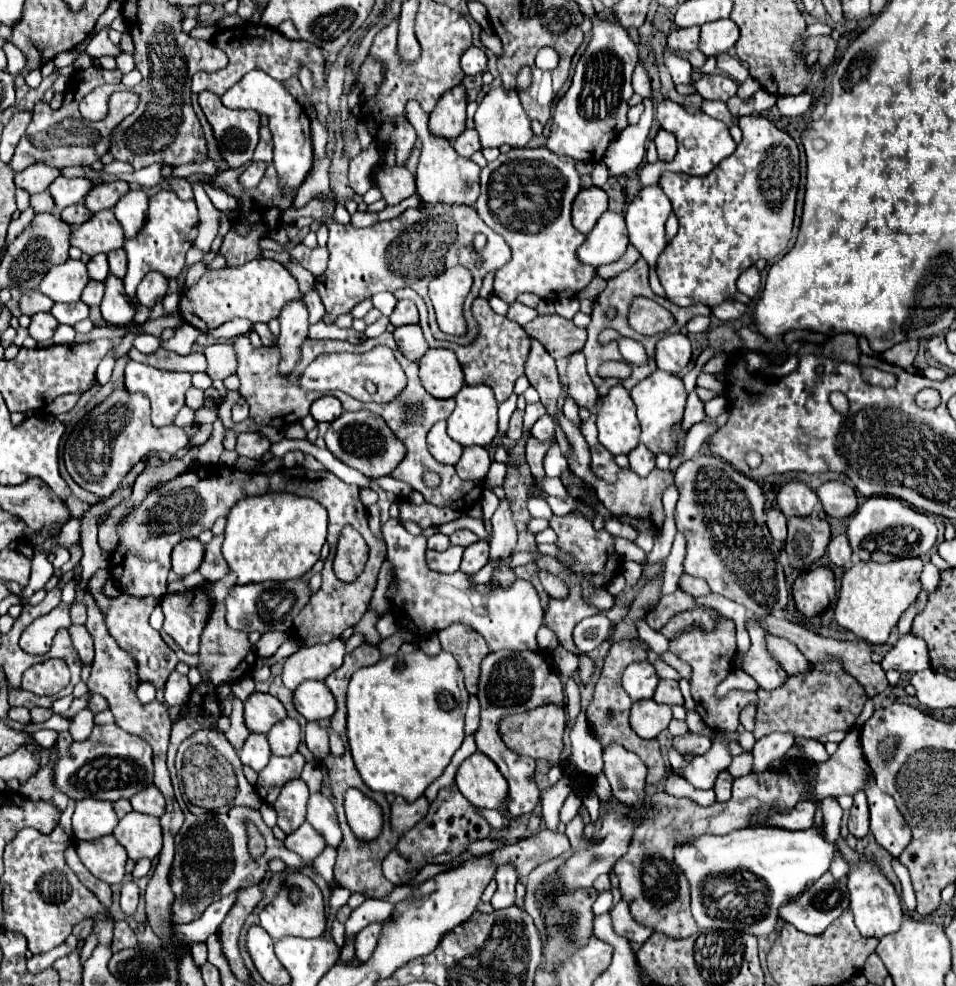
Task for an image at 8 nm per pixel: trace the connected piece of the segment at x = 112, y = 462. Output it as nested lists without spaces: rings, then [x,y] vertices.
[[[118,388],[104,402],[100,402],[86,416],[82,416],[78,420],[78,424],[72,428],[72,432],[68,434],[68,438],[64,442],[64,464],[66,464],[68,474],[72,476],[72,480],[78,486],[82,486],[84,490],[104,498],[104,496],[110,496],[118,488],[122,478],[132,470],[132,466],[138,464],[142,458],[146,458],[150,452],[164,450],[164,452],[174,456],[189,443],[190,440],[186,432],[174,424],[168,425],[166,428],[152,426],[152,422],[150,422],[150,400],[146,400],[146,396],[142,396],[140,392],[132,394],[126,388]]]

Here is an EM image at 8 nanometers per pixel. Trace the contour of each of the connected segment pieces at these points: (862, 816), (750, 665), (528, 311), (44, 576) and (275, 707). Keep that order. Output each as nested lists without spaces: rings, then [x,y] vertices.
[[[858,792],[854,796],[854,806],[850,810],[848,830],[858,840],[868,834],[868,802],[866,802],[866,794],[864,792]]]
[[[750,620],[746,628],[750,634],[750,650],[744,656],[742,670],[746,674],[750,674],[758,682],[758,686],[762,686],[764,690],[770,692],[770,690],[782,686],[782,682],[786,680],[788,674],[770,656],[768,646],[766,646],[766,638],[764,638],[764,630],[760,628],[760,624],[756,620]]]
[[[512,302],[512,304],[510,304],[508,318],[510,318],[510,320],[514,320],[514,322],[518,322],[520,326],[528,324],[528,322],[530,322],[530,320],[534,320],[536,316],[538,316],[538,312],[536,312],[534,308],[528,308],[528,306],[520,304],[520,302]]]
[[[36,552],[34,554],[34,564],[32,564],[32,578],[30,584],[22,590],[22,598],[30,598],[34,592],[44,588],[44,584],[52,578],[52,562],[50,562],[50,552]]]
[[[254,692],[244,702],[244,720],[250,732],[268,734],[270,728],[286,718],[286,710],[282,702],[270,694]]]

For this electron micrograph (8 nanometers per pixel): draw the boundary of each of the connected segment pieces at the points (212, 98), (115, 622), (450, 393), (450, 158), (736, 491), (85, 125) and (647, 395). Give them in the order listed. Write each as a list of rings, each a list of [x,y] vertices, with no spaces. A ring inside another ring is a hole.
[[[202,92],[198,96],[198,104],[206,116],[206,120],[210,122],[212,130],[214,130],[214,138],[218,142],[218,150],[222,160],[226,160],[228,168],[240,168],[244,164],[248,164],[252,160],[254,148],[258,144],[258,128],[260,128],[260,114],[254,110],[230,110],[224,108],[220,98],[212,92]]]
[[[98,570],[90,584],[88,584],[88,590],[90,594],[96,598],[96,604],[100,606],[100,610],[104,612],[106,616],[106,624],[108,624],[108,630],[110,634],[114,636],[114,640],[118,642],[118,646],[122,650],[126,650],[128,654],[132,654],[136,660],[138,660],[138,674],[140,674],[140,680],[150,680],[154,682],[156,688],[160,688],[170,672],[174,670],[174,666],[178,664],[178,658],[176,654],[166,646],[166,642],[160,638],[160,634],[156,630],[152,630],[152,626],[148,624],[148,618],[154,610],[154,606],[158,604],[158,598],[156,596],[144,596],[144,598],[138,598],[138,596],[130,596],[126,592],[122,592],[118,598],[106,598],[100,588],[102,584],[110,578],[110,572],[108,570]]]
[[[430,348],[418,362],[420,382],[438,400],[454,398],[464,386],[464,374],[456,354],[446,348]]]
[[[412,102],[406,104],[406,118],[418,132],[422,140],[422,154],[418,162],[416,172],[416,196],[422,206],[434,206],[434,204],[464,204],[474,206],[480,194],[480,166],[476,166],[470,158],[462,158],[452,148],[450,140],[436,138],[428,130],[428,120],[424,118],[422,108],[412,106]]]
[[[696,456],[684,462],[676,470],[676,488],[680,492],[676,504],[676,528],[686,536],[686,558],[682,562],[684,572],[696,578],[704,578],[712,592],[746,606],[750,614],[766,616],[776,608],[784,608],[788,602],[788,590],[784,572],[778,564],[780,550],[774,546],[774,540],[764,522],[762,488],[716,456]]]
[[[90,66],[86,70],[76,70],[76,72],[80,72],[80,76],[74,74],[68,80],[68,86],[66,86],[66,92],[64,92],[64,102],[62,102],[62,106],[58,110],[52,110],[44,100],[40,100],[40,102],[34,104],[32,122],[28,124],[26,134],[18,142],[14,158],[10,162],[10,168],[14,168],[14,172],[20,172],[26,166],[36,164],[36,162],[44,162],[44,164],[50,164],[50,166],[56,166],[56,168],[84,166],[84,164],[96,162],[102,154],[108,152],[110,134],[112,134],[114,126],[122,118],[130,116],[134,112],[134,108],[138,108],[138,104],[140,104],[138,94],[134,94],[134,92],[114,92],[110,96],[110,100],[108,100],[108,116],[104,120],[100,120],[100,122],[88,122],[88,120],[84,120],[80,116],[80,112],[78,112],[78,102],[90,90],[94,90],[100,84],[120,82],[122,72],[118,68],[116,70],[104,70],[104,68],[98,68],[98,66]],[[34,138],[38,138],[38,146],[34,144]]]
[[[662,370],[652,372],[648,378],[644,378],[640,384],[636,384],[630,390],[630,396],[638,408],[638,420],[642,426],[640,442],[652,450],[654,454],[678,454],[678,440],[672,434],[672,428],[682,420],[684,406],[686,406],[686,390],[682,380],[676,374],[668,374]]]

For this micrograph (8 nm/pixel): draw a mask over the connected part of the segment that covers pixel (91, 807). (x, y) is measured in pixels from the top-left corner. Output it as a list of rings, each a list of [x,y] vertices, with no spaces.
[[[78,800],[72,816],[72,830],[78,840],[96,840],[112,834],[118,824],[118,816],[110,802],[104,800]]]

